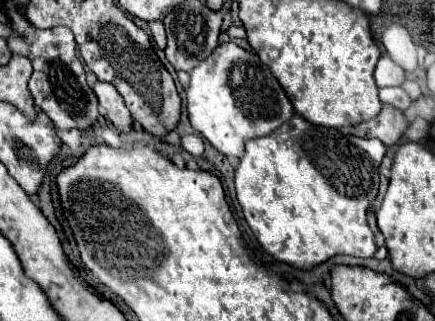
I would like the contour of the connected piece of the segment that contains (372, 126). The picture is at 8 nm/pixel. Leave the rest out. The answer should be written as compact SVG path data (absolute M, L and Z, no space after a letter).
M383 105L375 119L353 125L351 131L357 137L367 137L367 139L377 137L385 145L393 147L407 127L409 127L409 123L405 121L405 117L403 117L403 113L399 109L393 109L391 105Z

